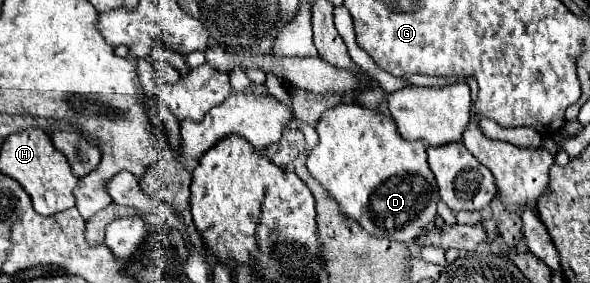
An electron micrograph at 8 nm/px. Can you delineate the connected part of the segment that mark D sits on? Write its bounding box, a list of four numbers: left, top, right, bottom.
[306,103,438,243]

